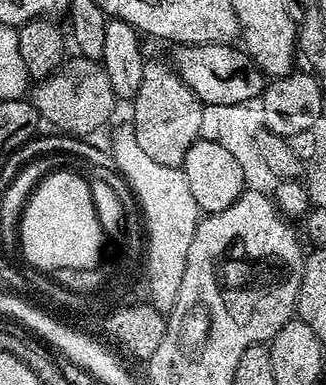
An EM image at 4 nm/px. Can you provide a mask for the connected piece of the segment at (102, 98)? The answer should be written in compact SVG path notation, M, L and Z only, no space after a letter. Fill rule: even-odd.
M64 58L63 64L55 68L52 75L38 80L30 92L29 102L39 110L40 120L47 122L48 119L56 127L56 132L91 137L94 131L101 130L110 121L117 97L113 93L113 85L109 85L109 77L96 60L74 58Z

